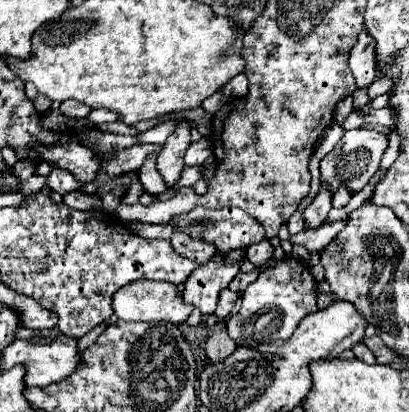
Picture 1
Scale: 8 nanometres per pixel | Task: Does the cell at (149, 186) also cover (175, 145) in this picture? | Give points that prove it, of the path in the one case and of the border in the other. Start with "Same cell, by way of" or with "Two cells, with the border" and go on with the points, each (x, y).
Two cells, with the border (158, 156), (157, 171), (159, 171), (159, 173), (162, 175), (166, 185), (169, 188)

